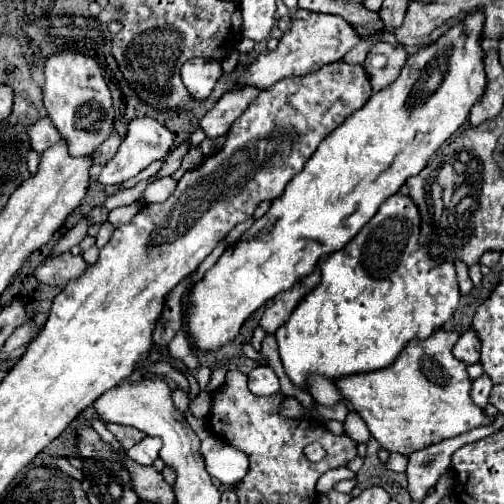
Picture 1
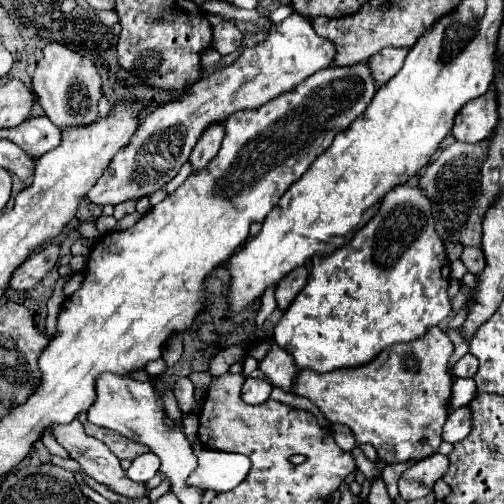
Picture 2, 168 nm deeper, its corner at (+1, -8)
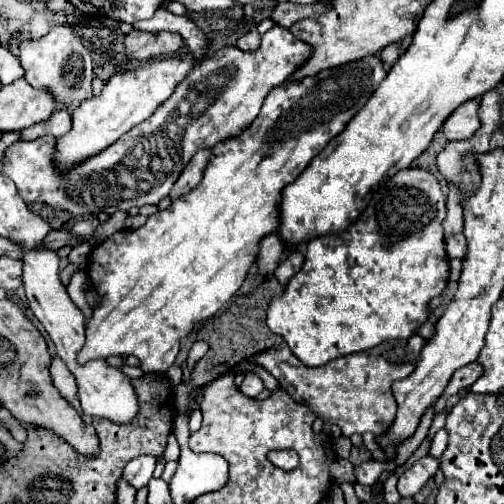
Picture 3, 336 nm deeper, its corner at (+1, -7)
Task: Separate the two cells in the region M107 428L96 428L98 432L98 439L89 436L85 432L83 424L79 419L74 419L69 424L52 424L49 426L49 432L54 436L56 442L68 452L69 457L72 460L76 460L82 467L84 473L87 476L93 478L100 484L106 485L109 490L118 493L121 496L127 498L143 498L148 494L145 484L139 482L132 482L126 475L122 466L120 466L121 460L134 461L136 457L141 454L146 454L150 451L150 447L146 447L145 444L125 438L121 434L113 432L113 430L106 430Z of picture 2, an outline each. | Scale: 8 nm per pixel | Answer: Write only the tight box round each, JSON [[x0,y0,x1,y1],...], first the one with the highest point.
[[49,419,148,499],[96,428,150,461]]

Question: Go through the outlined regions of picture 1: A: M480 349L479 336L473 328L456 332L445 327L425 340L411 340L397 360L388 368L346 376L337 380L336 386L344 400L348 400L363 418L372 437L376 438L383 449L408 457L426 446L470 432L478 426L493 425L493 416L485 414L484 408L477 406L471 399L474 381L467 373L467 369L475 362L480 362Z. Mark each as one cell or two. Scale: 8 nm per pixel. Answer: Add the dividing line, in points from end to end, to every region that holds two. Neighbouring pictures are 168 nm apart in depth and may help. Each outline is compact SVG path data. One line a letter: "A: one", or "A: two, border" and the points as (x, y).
A: two, border (459, 332), (456, 341), (451, 346), (451, 351), (469, 365)

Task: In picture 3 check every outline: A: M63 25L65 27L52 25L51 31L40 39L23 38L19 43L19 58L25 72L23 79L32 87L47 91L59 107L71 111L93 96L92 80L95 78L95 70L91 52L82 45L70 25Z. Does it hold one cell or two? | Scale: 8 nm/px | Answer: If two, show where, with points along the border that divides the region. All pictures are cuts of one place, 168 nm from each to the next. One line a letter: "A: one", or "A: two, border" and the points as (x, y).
A: one

